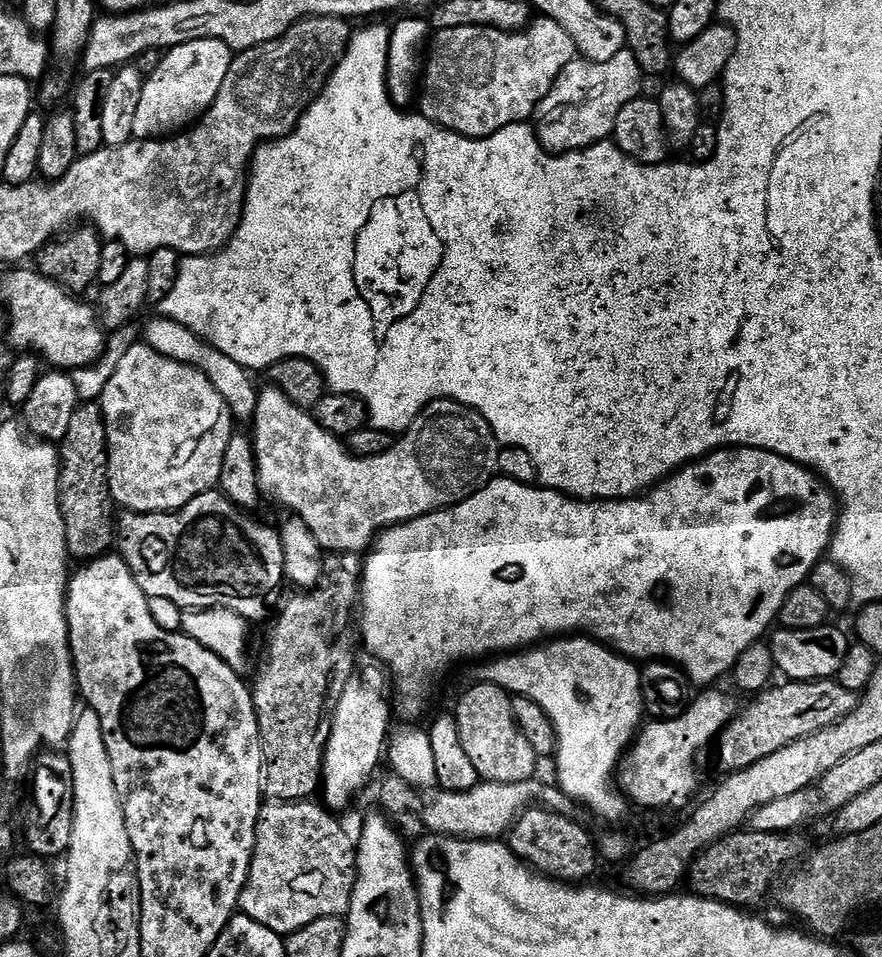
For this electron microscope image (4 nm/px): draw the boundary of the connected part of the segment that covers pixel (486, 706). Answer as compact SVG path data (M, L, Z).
M476 682L473 688L461 694L454 715L458 734L462 734L462 747L470 762L474 762L474 770L478 770L481 781L526 782L537 775L536 751L526 740L526 734L522 734L514 718L512 696L502 686Z

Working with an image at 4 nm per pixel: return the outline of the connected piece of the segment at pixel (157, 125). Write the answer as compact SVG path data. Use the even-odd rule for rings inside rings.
M195 40L186 42L177 48L169 48L161 55L160 65L153 72L147 73L142 90L142 98L138 101L138 110L134 113L134 137L137 140L154 140L167 138L181 130L187 129L197 118L208 111L214 102L218 90L222 90L222 82L226 82L226 74L232 65L233 51L222 40Z

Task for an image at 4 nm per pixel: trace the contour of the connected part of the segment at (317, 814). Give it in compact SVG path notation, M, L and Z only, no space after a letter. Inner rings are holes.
M293 800L260 805L256 848L238 908L243 915L285 938L302 930L302 926L310 926L310 922L318 922L318 918L343 917L354 894L356 844L332 817L335 815L317 804Z

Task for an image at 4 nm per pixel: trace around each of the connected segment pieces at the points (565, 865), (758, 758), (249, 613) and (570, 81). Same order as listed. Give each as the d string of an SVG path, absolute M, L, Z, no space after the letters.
M533 806L516 820L516 825L506 837L506 843L519 860L540 875L551 876L553 880L561 882L584 882L596 868L598 844L578 821L562 812Z
M839 679L794 680L783 683L780 685L777 683L759 693L753 699L756 701L745 712L743 709L720 733L715 748L717 747L716 756L720 759L721 766L725 768L723 770L725 773L741 772L744 768L754 766L754 762L762 762L762 758L774 754L774 750L782 750L782 746L790 746L790 742L798 742L798 738L818 734L818 730L826 730L826 726L839 724L842 718L846 718L856 708L857 693L846 690L846 686L842 686Z
M219 491L203 492L198 494L189 502L185 508L178 509L177 512L132 512L125 511L124 517L118 520L118 552L124 557L124 561L130 566L132 575L136 577L138 586L150 598L170 598L181 610L195 610L198 608L229 608L234 614L238 614L243 620L255 622L264 620L268 615L273 615L271 604L275 602L276 595L280 592L280 583L285 583L284 575L284 555L282 554L282 542L280 533L275 527L268 524L259 524L255 520L255 515L249 514L243 508L237 508L235 504L228 501L227 496Z
M630 50L618 53L610 62L595 64L583 58L571 60L560 72L560 77L552 83L539 104L536 105L534 113L534 127L536 136L546 151L553 154L561 152L572 152L582 148L590 148L594 144L607 141L614 130L614 122L618 122L618 110L626 106L626 102L637 99L642 81L642 73L636 55Z

